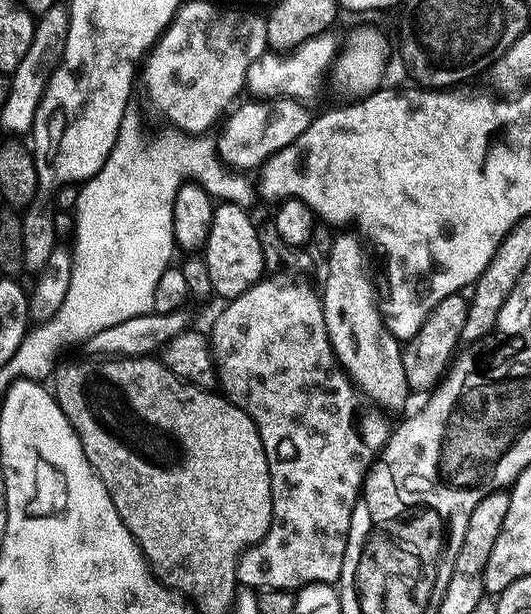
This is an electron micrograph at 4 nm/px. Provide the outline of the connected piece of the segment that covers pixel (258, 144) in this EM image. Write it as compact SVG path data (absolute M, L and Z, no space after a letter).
M273 98L270 101L247 100L244 106L236 105L226 115L227 123L223 126L222 138L221 136L219 138L220 157L228 167L236 171L254 171L272 154L293 144L293 140L297 140L297 136L301 136L301 132L305 132L305 128L311 126L312 111L307 111L303 105L302 101L293 98Z

